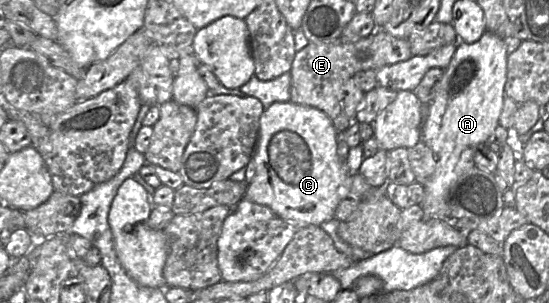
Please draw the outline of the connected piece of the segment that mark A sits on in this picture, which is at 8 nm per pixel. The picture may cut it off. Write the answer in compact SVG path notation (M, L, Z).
M488 30L475 43L458 42L434 98L428 105L425 105L426 117L422 126L422 142L431 149L435 158L434 172L424 185L425 196L422 208L426 219L454 221L450 220L449 194L464 173L474 166L473 157L477 147L485 143L499 126L499 117L505 100L507 56L504 40Z

